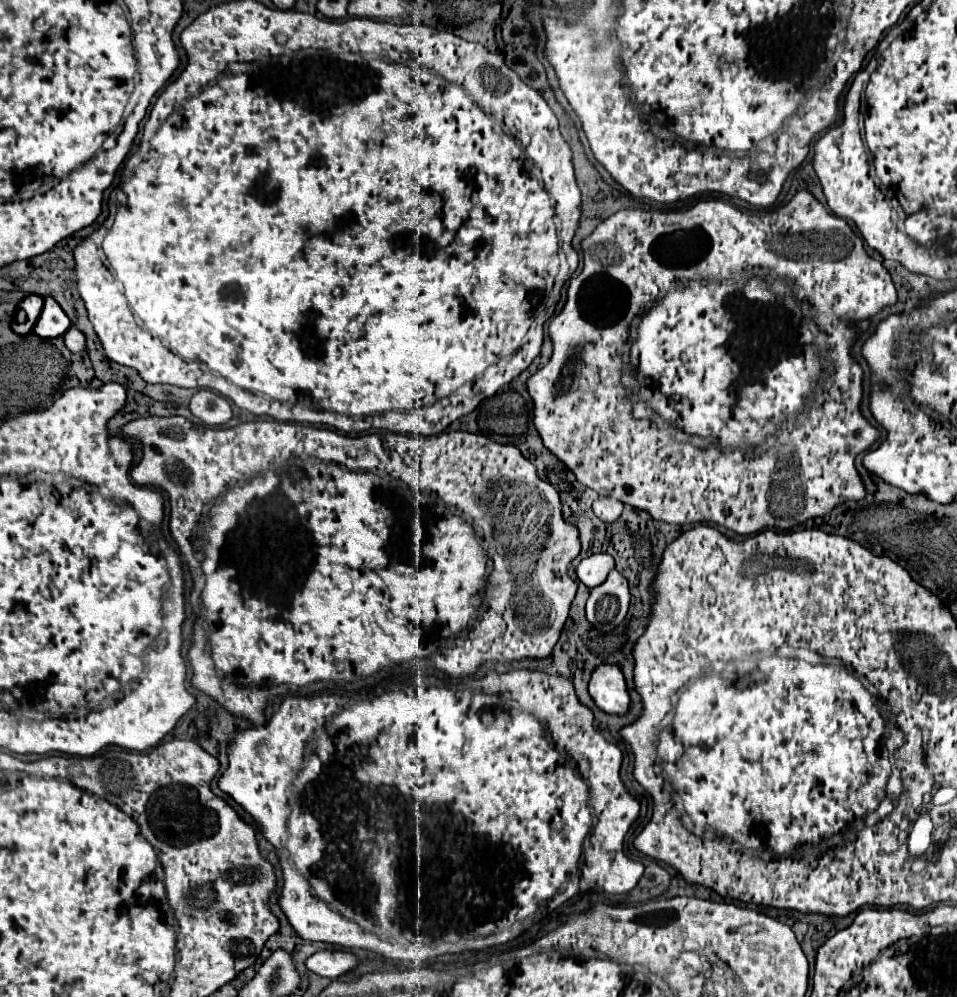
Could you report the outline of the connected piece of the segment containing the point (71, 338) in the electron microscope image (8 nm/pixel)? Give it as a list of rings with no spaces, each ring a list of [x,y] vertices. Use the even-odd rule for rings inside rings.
[[[70,328],[66,334],[64,334],[64,344],[68,346],[68,350],[72,352],[82,352],[86,348],[86,338],[84,334],[78,330],[78,328]]]

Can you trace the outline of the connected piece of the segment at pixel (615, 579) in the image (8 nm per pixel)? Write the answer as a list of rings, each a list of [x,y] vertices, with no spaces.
[[[612,570],[600,586],[590,590],[586,618],[598,632],[612,632],[626,618],[628,604],[628,582],[618,570]]]

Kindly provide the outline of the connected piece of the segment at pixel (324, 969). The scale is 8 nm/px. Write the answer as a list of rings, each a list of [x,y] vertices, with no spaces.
[[[318,950],[306,960],[308,970],[326,976],[326,978],[338,978],[340,974],[352,970],[356,966],[356,956],[348,950]]]

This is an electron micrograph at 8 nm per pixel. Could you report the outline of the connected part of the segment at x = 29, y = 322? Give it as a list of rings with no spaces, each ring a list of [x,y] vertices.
[[[38,294],[26,296],[16,308],[16,314],[14,314],[14,320],[12,320],[12,330],[16,334],[32,332],[34,324],[38,322],[38,316],[42,312],[42,306],[44,306],[44,298],[42,296],[38,296]]]

